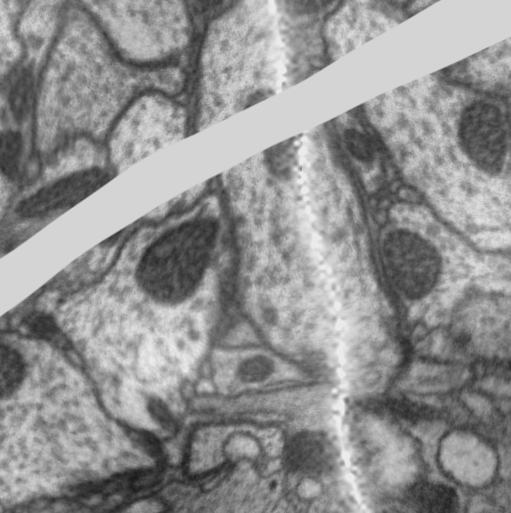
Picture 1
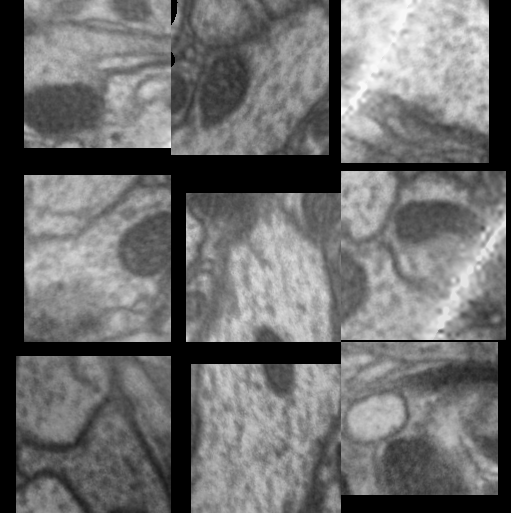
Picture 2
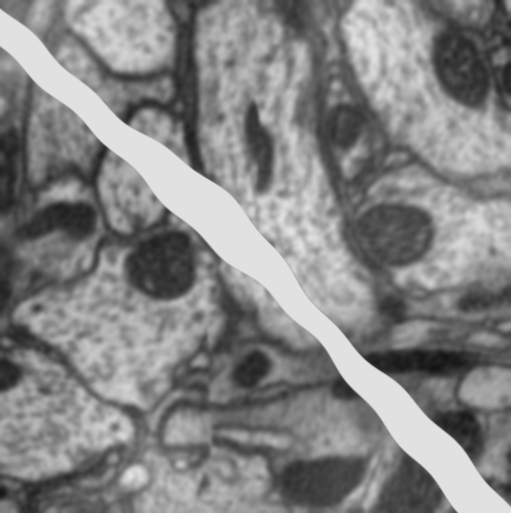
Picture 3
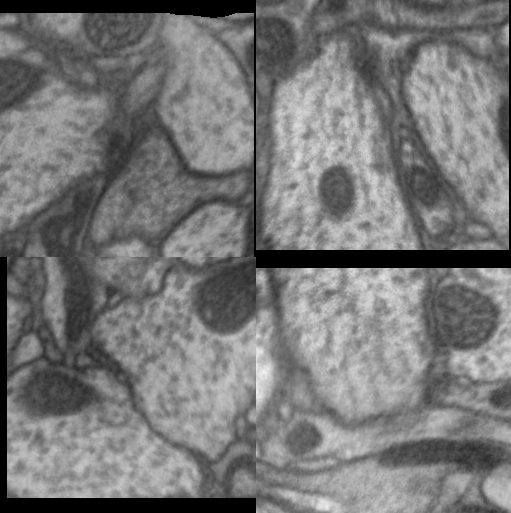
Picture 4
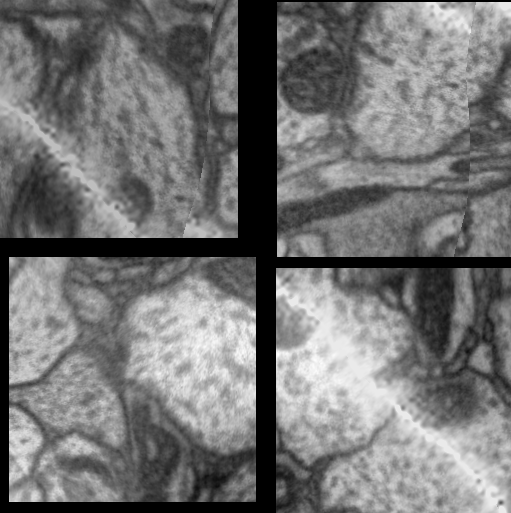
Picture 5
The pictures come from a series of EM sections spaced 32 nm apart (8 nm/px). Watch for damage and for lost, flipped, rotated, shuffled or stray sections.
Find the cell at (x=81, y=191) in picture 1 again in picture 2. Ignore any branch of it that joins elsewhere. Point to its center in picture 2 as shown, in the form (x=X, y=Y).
(x=433, y=206)

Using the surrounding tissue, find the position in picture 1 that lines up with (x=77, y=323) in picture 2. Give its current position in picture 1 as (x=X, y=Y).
(x=474, y=337)

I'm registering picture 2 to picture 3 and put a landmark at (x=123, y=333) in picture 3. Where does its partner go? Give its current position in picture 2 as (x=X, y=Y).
(x=367, y=0)

